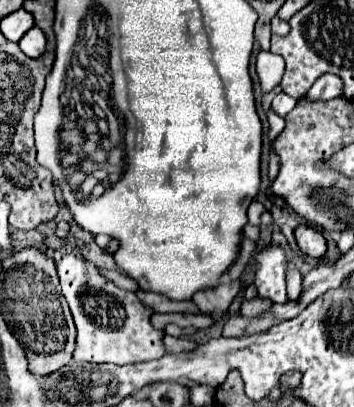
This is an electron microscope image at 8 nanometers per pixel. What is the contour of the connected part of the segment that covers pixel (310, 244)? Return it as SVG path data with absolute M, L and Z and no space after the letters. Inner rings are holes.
M298 225L294 235L296 235L298 247L302 249L302 253L306 253L310 257L322 257L326 253L326 239L314 227Z

